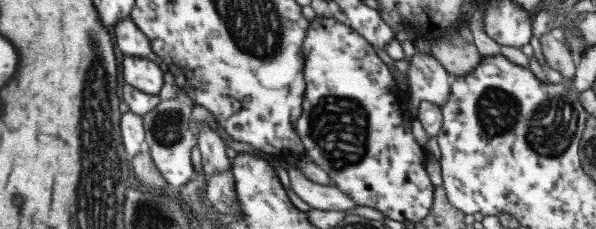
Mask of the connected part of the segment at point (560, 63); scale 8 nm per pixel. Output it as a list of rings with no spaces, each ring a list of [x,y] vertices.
[[[551,32],[544,33],[538,39],[542,57],[546,66],[558,72],[565,80],[571,80],[575,74],[576,61],[571,52]]]

